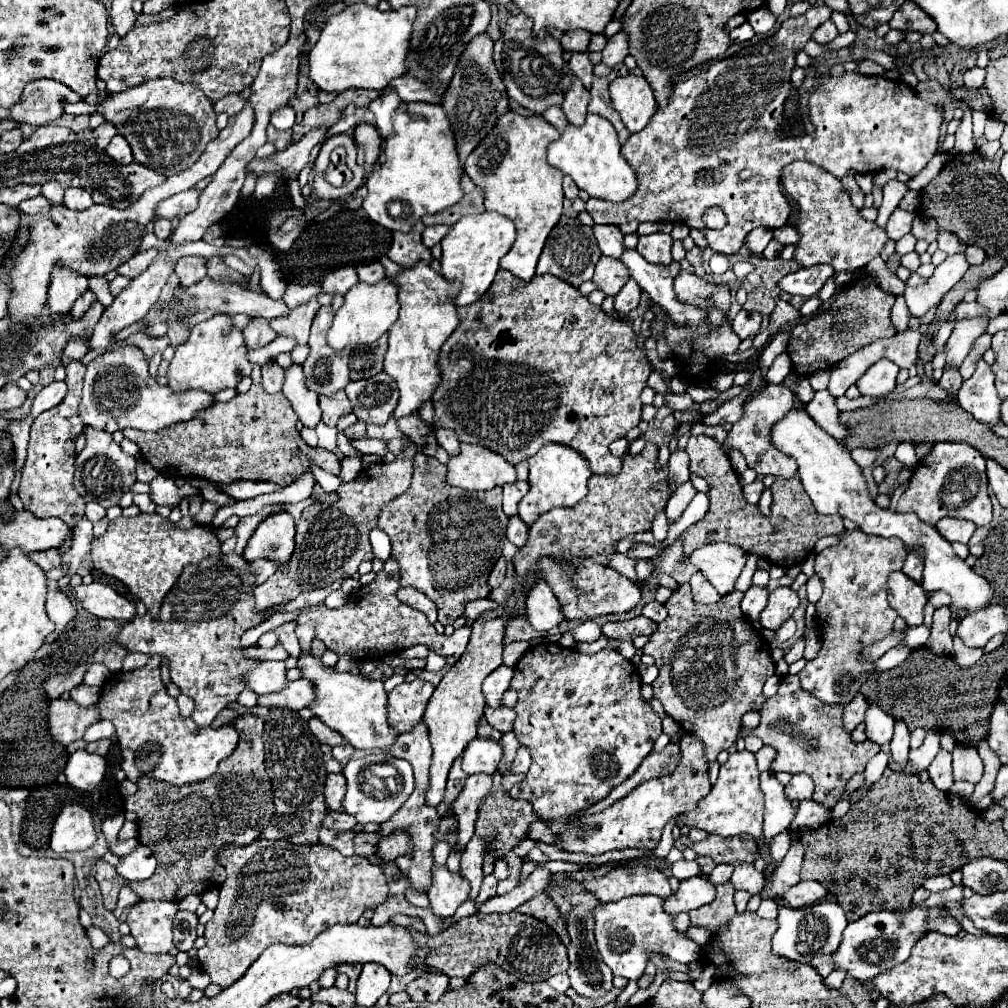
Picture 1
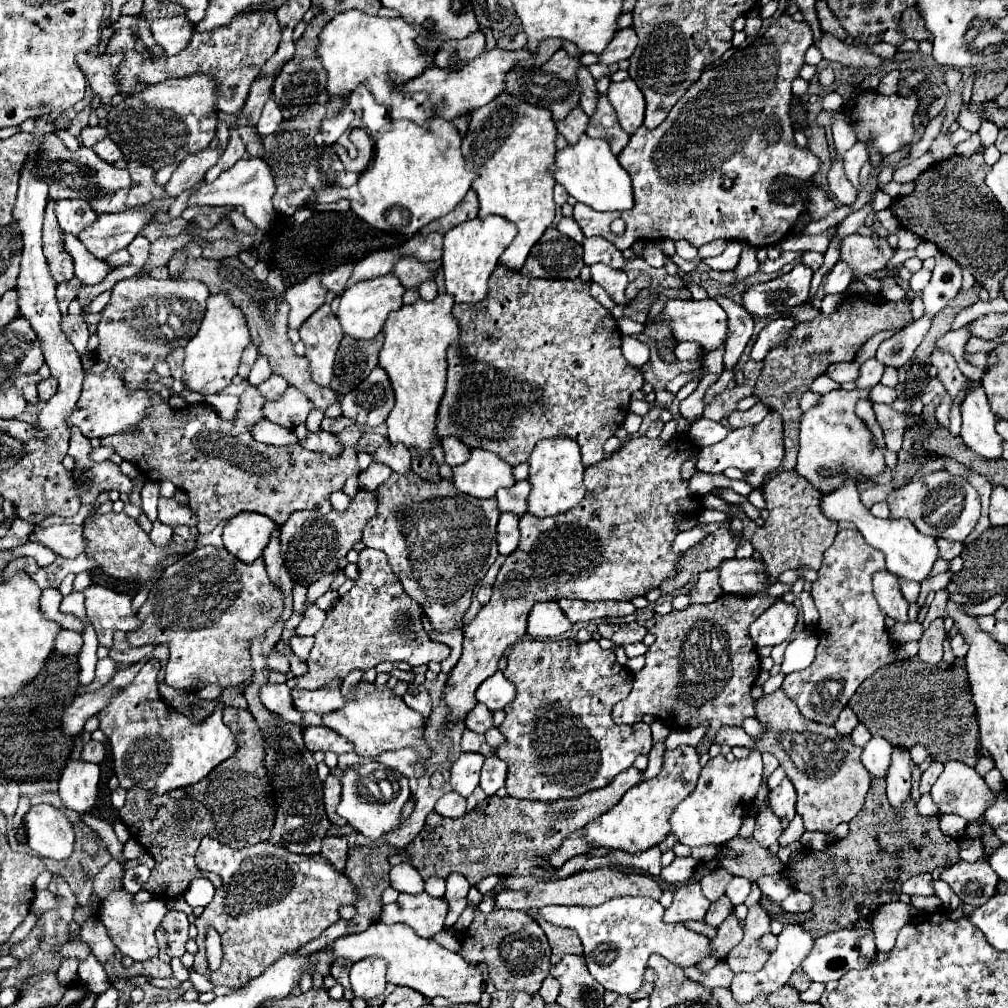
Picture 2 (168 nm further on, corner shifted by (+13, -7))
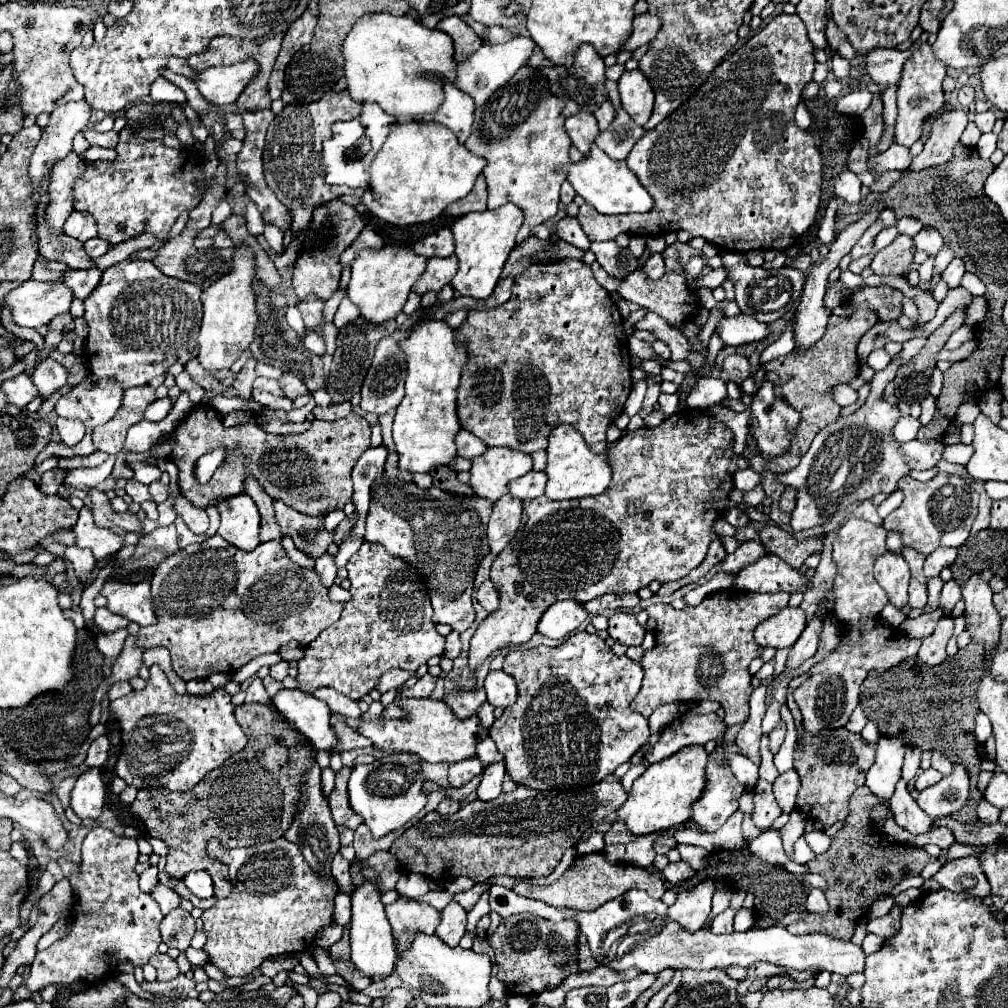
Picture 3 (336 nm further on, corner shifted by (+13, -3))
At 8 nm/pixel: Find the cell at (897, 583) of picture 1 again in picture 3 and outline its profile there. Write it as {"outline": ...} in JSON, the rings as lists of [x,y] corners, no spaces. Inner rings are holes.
{"outline":[[[885,552],[879,560],[875,560],[875,580],[887,592],[889,602],[895,608],[903,608],[907,604],[909,578],[911,572],[905,558]]]}

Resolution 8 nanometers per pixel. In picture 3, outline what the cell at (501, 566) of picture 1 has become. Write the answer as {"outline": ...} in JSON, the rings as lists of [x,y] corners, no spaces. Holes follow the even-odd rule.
{"outline":[[[485,580],[479,590],[477,590],[477,602],[487,610],[487,612],[493,612],[497,606],[499,606],[499,596],[497,596],[497,590],[493,586],[491,580]]]}

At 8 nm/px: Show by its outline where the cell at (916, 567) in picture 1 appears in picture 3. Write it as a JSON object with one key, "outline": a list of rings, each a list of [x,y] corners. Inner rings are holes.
{"outline":[[[911,578],[911,582],[909,582],[909,606],[923,608],[925,604],[927,604],[927,586],[921,584],[917,578]]]}

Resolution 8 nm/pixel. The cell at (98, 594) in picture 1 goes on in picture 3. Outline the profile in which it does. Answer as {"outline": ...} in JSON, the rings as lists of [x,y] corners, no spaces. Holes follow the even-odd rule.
{"outline":[[[105,582],[101,594],[107,598],[107,610],[137,622],[139,626],[155,624],[155,612],[151,608],[149,582],[123,584],[123,582]]]}

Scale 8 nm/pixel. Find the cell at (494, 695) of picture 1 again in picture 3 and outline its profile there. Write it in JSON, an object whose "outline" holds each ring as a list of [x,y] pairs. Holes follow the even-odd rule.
{"outline":[[[503,670],[489,672],[485,678],[485,692],[487,692],[487,702],[491,702],[493,706],[507,708],[517,700],[515,678]]]}

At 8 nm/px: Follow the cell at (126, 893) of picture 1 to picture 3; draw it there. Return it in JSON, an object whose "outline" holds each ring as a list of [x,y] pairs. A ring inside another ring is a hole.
{"outline":[[[157,884],[157,886],[151,890],[151,898],[159,904],[159,908],[161,908],[163,914],[167,914],[167,912],[171,912],[173,908],[179,906],[179,894],[177,894],[175,890],[167,888],[165,884]]]}

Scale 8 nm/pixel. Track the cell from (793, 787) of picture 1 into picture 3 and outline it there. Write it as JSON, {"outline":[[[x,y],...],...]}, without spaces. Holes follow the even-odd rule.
{"outline":[[[789,770],[785,774],[781,774],[775,782],[773,782],[773,792],[775,798],[781,806],[781,810],[785,814],[791,814],[795,810],[795,798],[799,792],[799,776],[795,770]]]}

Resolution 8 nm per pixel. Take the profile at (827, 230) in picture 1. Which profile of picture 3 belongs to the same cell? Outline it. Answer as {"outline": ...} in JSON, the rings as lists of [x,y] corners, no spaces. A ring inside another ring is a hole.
{"outline":[[[897,236],[887,248],[879,250],[871,260],[871,270],[875,274],[899,276],[913,262],[913,240],[909,236]]]}

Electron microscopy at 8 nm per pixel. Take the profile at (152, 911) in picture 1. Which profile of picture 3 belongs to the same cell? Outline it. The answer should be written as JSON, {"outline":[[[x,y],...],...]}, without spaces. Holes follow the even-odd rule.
{"outline":[[[93,828],[85,836],[81,852],[81,868],[69,878],[75,892],[71,932],[37,952],[25,980],[25,986],[31,992],[49,984],[71,984],[79,978],[97,982],[121,960],[145,966],[149,956],[153,956],[161,944],[159,922],[163,920],[163,914],[157,902],[147,892],[139,890],[139,878],[133,870],[139,856],[135,838],[123,838],[111,830]]]}

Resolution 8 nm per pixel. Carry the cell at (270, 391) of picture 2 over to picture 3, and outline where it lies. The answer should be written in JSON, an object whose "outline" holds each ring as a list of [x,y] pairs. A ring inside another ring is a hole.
{"outline":[[[289,372],[279,378],[279,386],[281,386],[281,390],[283,390],[283,396],[289,398],[289,400],[295,400],[295,396],[301,396],[303,392],[307,392],[305,384],[303,384],[297,376],[293,376],[293,374],[289,374]]]}

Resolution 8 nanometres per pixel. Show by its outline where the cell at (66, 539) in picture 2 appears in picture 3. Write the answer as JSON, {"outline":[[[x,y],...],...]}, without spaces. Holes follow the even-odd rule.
{"outline":[[[81,508],[79,512],[79,520],[73,526],[73,534],[77,538],[75,546],[79,548],[89,548],[97,560],[111,556],[115,552],[119,552],[121,548],[121,536],[117,536],[111,530],[105,528],[97,528],[93,524],[93,516],[89,512],[89,508]]]}

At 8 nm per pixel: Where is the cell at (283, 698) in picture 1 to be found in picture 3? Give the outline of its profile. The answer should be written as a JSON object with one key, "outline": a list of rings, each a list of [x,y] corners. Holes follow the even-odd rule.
{"outline":[[[317,688],[317,690],[313,690],[313,696],[317,700],[323,700],[331,708],[331,712],[351,716],[351,718],[361,716],[361,710],[359,710],[357,702],[347,698],[347,696],[343,696],[343,694],[339,694],[339,692],[335,692],[333,688]]]}

